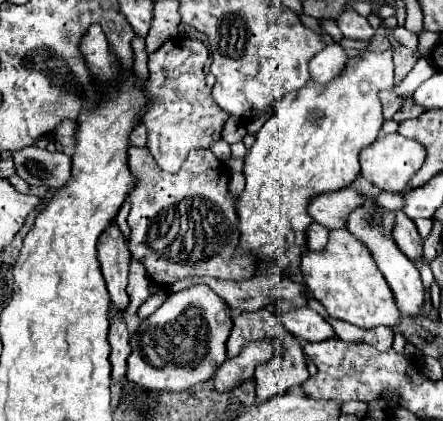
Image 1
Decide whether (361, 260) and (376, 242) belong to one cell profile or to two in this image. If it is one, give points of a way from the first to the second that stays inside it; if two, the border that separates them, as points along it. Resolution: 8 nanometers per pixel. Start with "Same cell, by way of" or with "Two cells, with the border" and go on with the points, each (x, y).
Two cells, with the border (346, 227), (371, 253), (371, 258), (373, 258), (377, 268), (383, 273), (385, 280), (387, 280), (391, 290), (393, 290), (402, 317)

